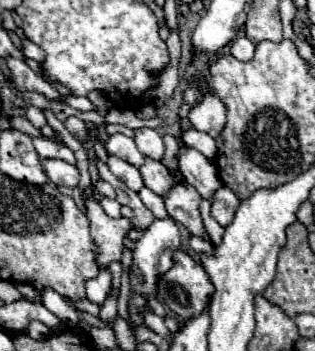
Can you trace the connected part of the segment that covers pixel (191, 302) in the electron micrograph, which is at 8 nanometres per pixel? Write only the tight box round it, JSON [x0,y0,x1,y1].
[158,250,214,320]

